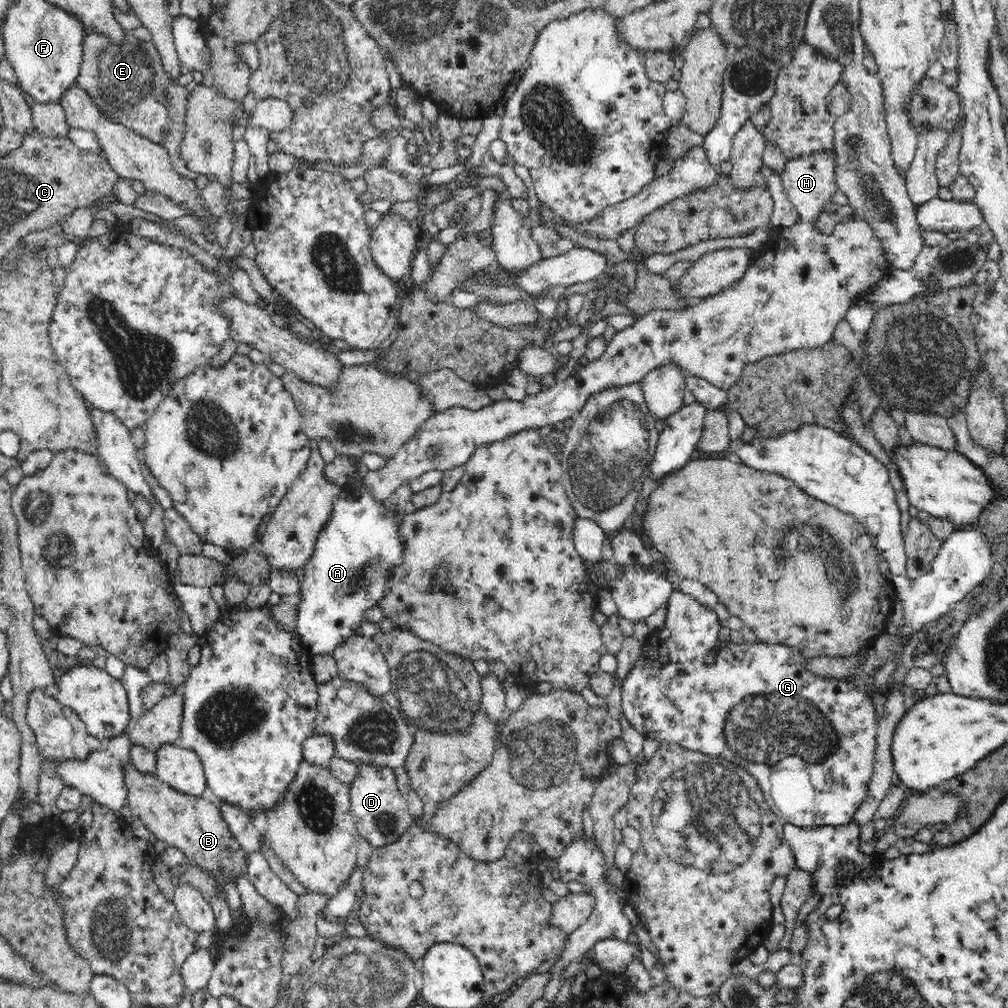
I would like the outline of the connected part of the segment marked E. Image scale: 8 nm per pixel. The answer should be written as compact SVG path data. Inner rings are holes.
M132 32L126 33L124 40L118 45L110 43L104 37L96 36L96 33L90 33L83 42L83 61L76 85L86 88L112 120L123 123L151 142L164 146L166 151L170 150L170 156L174 156L185 134L190 88L177 84L165 70L160 70L162 64L158 60L154 62L147 51L141 48L141 43L142 41Z

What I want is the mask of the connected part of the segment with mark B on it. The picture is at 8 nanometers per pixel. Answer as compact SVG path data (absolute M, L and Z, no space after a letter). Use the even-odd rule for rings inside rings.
M131 764L128 765L125 777L129 786L128 805L132 814L137 816L156 838L163 840L172 848L178 848L184 854L186 862L190 862L191 866L198 866L204 874L208 874L214 880L214 884L220 892L224 892L226 882L232 882L240 890L239 880L244 877L249 880L250 855L232 834L231 827L224 818L221 807L212 802L207 802L202 797L189 797L178 793L160 781L157 776L138 773Z

